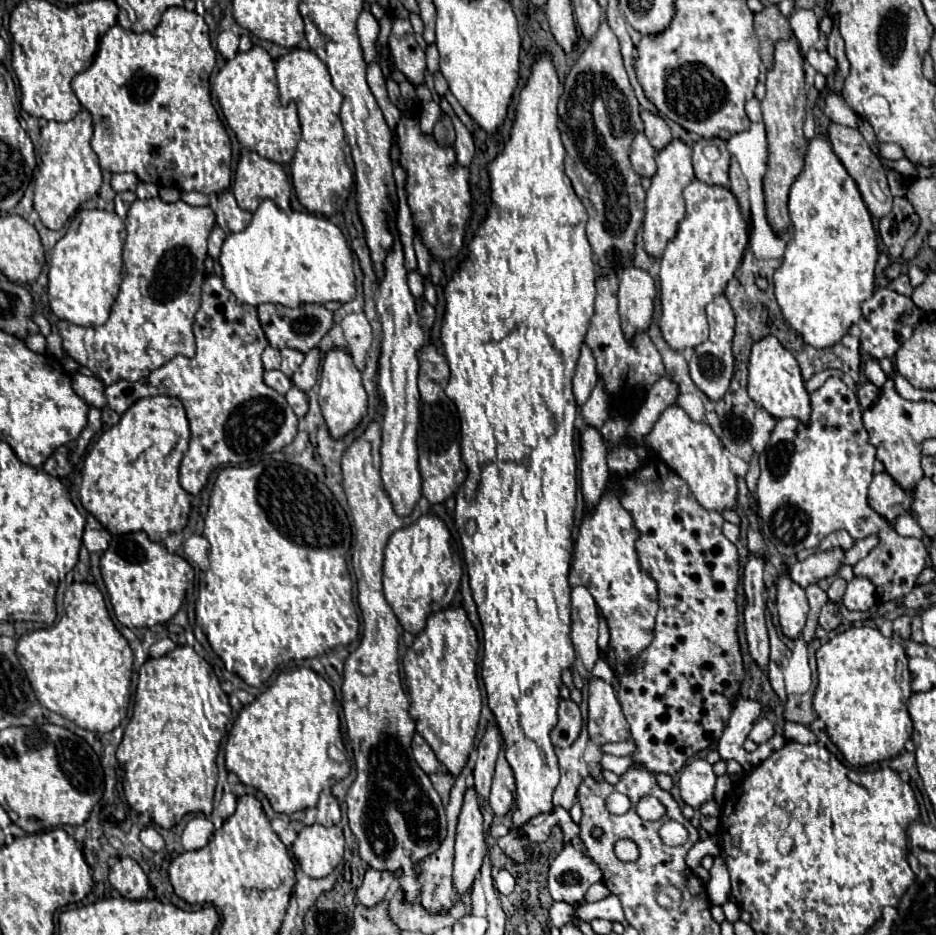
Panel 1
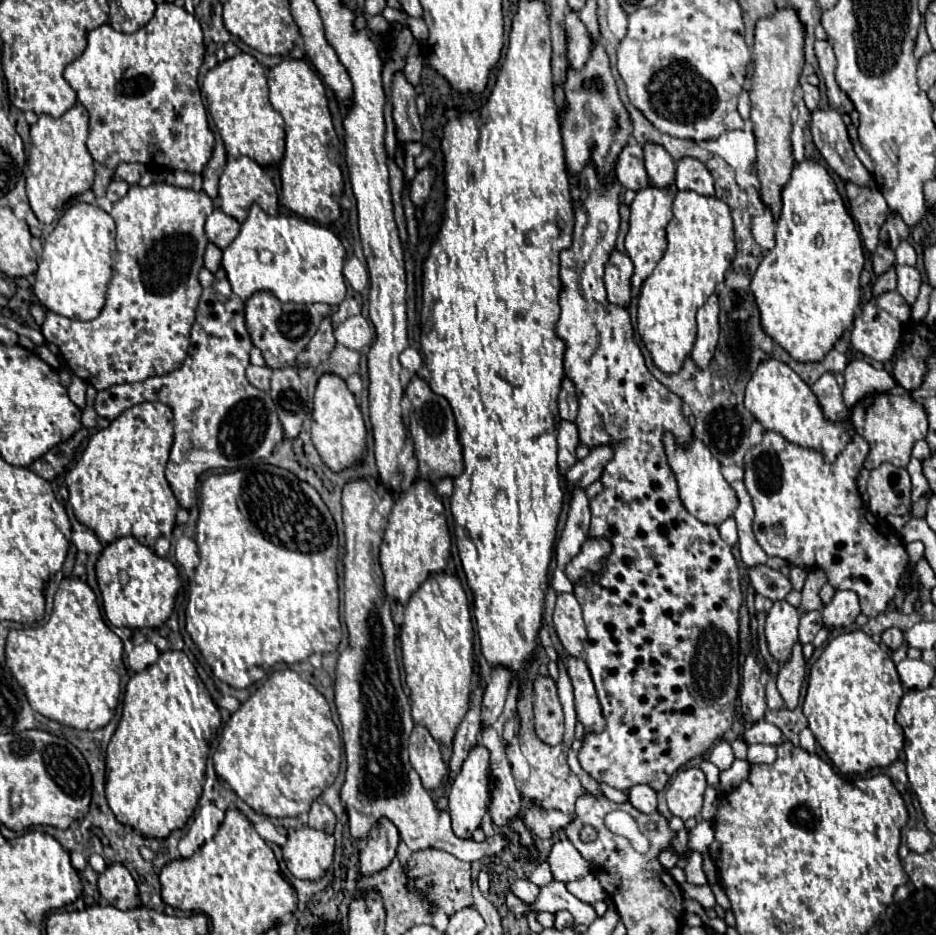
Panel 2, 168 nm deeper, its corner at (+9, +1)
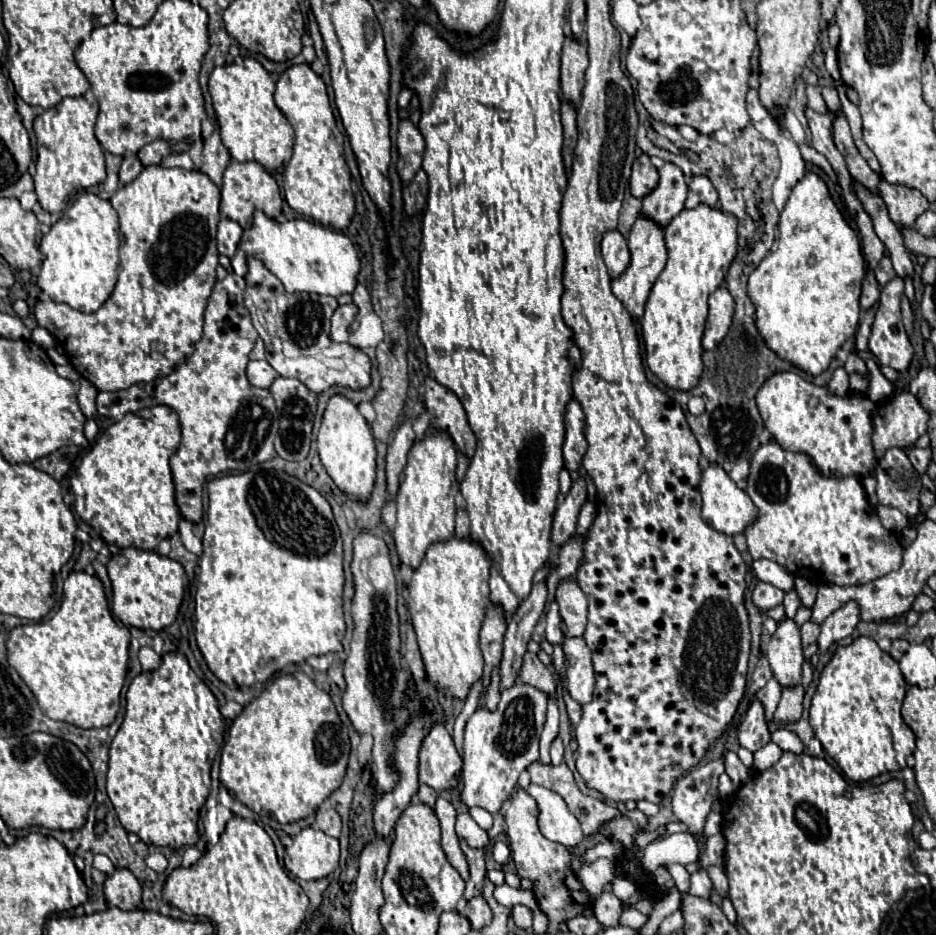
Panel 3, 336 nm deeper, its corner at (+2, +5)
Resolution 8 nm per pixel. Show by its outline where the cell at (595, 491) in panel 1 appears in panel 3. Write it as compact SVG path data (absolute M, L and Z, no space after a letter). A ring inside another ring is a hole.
M552 600L550 610L546 614L546 640L550 644L562 644L564 634L562 634L562 618L558 612L558 602Z

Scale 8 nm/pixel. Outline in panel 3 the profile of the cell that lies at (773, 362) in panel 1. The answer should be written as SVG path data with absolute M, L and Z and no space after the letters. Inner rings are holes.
M776 372L760 386L760 390L756 394L756 404L758 404L760 416L764 420L764 426L774 436L774 440L786 450L810 454L814 464L818 466L818 470L824 476L848 476L848 474L868 476L874 472L874 450L872 450L872 440L870 440L870 436L872 436L870 416L872 416L874 404L864 394L858 396L858 394L850 392L844 398L838 398L838 396L830 396L830 392L826 388L806 382L796 372ZM812 396L816 396L820 400L820 404L816 408L808 406L808 400Z

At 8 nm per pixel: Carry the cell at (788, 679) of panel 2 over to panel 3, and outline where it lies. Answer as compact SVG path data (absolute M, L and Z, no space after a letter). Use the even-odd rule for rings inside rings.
M800 684L798 686L784 686L782 700L776 710L776 720L796 722L802 716L802 698L804 698L804 688Z

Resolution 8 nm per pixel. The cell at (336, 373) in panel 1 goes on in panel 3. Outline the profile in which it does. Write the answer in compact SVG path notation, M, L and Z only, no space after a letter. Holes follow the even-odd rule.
M334 394L322 416L316 442L320 460L330 478L338 484L338 488L342 488L346 494L358 496L358 500L366 500L374 488L376 478L376 446L372 430L364 420L364 416L360 414L358 406L352 404L346 396Z

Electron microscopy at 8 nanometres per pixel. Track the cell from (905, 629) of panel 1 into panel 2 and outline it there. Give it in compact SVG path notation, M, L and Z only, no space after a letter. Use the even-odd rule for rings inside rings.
M889 628L883 632L883 644L889 648L889 650L897 650L903 646L903 632L897 630L897 628Z

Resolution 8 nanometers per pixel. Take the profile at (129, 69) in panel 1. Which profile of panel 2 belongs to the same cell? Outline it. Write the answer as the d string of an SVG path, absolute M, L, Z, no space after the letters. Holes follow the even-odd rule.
M169 2L159 4L155 16L133 34L117 32L109 24L91 30L85 52L67 64L63 76L89 112L87 148L93 160L107 168L117 168L121 162L141 162L157 172L185 170L191 174L201 174L215 142L197 86L197 72L203 64L203 54L205 46L199 20L185 8Z

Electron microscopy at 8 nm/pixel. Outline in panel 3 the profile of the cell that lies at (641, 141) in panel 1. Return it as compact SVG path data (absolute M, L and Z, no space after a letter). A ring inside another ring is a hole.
M640 154L634 160L634 166L632 166L630 192L636 198L642 198L642 196L646 196L646 192L650 192L650 188L654 188L656 182L658 182L658 170L650 162L650 156L648 154Z

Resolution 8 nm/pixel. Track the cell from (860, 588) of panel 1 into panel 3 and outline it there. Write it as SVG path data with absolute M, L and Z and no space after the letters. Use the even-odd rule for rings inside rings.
M848 602L842 608L838 608L834 614L830 614L822 622L822 632L818 636L818 648L828 650L832 642L838 642L846 636L850 636L860 620L860 608L856 602Z

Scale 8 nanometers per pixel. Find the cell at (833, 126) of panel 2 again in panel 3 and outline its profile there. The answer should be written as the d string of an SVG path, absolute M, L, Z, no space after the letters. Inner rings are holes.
M824 86L824 88L822 88L822 96L824 96L824 102L826 102L826 106L828 106L828 112L836 116L836 114L840 112L840 108L842 108L840 98L838 98L838 92L836 92L832 86Z

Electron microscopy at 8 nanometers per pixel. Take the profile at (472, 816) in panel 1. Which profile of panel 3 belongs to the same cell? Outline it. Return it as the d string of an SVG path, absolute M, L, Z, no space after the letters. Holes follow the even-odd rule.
M516 682L514 688L502 692L496 712L478 708L468 720L460 792L460 798L468 808L480 806L488 812L496 812L512 796L520 772L538 760L538 740L546 722L546 702L548 698L542 692ZM502 744L510 744L510 752L506 752Z

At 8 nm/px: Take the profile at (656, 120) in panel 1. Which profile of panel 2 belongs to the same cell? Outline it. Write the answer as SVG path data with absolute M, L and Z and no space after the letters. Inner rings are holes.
M645 144L645 168L649 174L649 186L667 188L667 184L675 184L675 162L671 156L657 144Z

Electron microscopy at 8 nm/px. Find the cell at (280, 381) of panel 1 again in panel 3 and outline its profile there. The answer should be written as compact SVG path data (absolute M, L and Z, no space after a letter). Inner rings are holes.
M266 360L248 362L246 374L248 374L250 384L252 386L258 386L258 388L270 388L270 384L278 378L278 372Z

